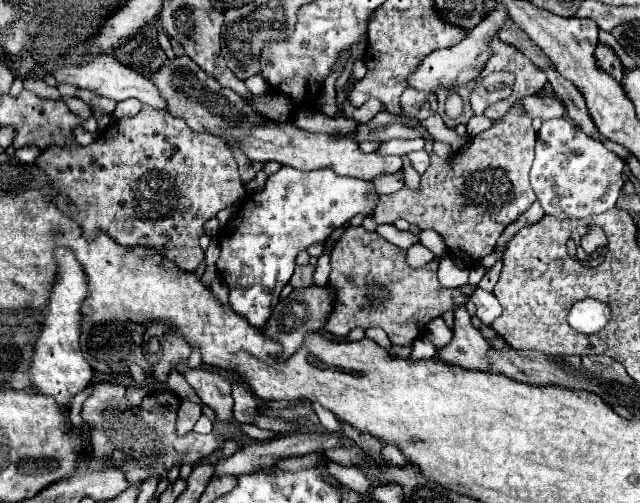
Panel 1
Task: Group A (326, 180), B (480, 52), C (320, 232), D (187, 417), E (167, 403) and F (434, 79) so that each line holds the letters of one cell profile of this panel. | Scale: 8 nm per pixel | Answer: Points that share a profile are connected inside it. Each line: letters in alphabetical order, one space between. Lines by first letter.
A C
B F
D
E

